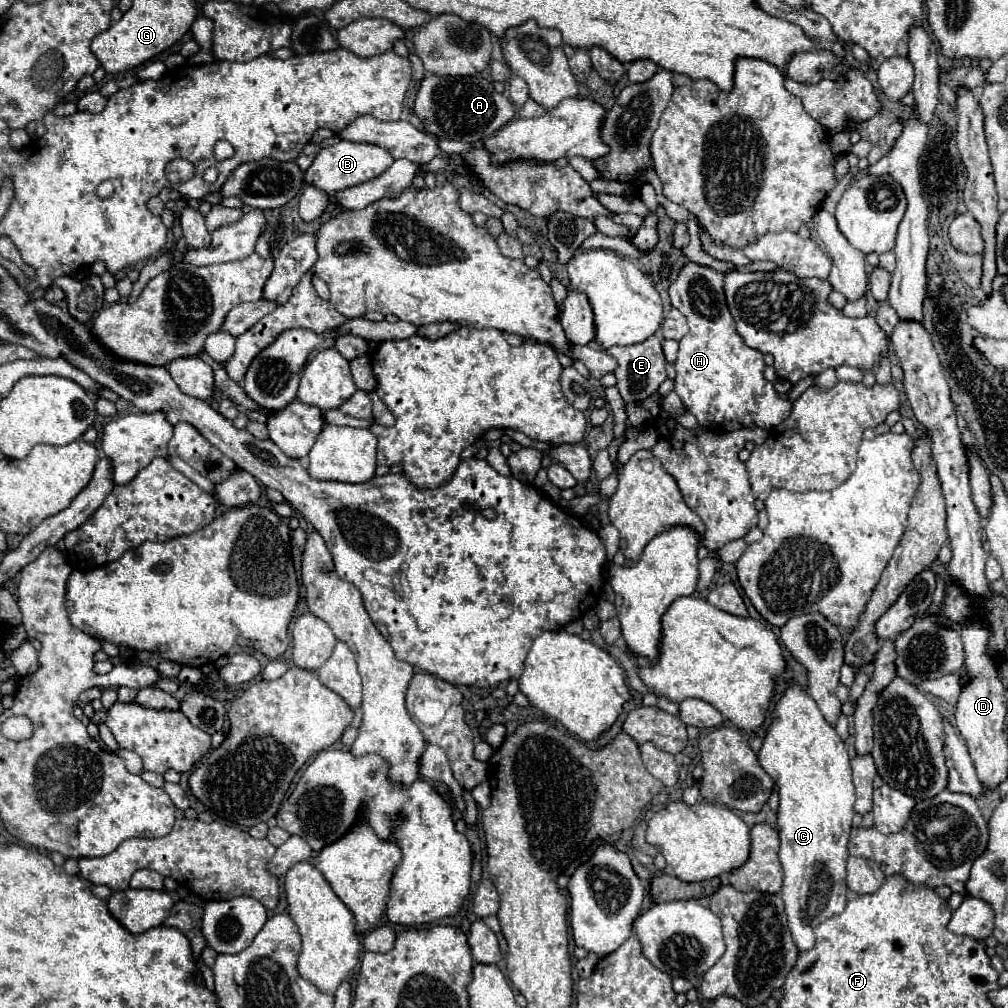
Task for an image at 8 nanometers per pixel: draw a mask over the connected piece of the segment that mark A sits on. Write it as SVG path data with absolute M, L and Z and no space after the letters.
M431 73L421 81L413 111L423 121L425 129L439 135L439 139L457 139L471 145L481 145L515 115L513 103L503 93L497 93L489 79L481 75L439 77Z

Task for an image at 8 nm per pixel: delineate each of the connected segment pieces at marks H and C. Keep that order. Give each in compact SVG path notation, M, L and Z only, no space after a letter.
M687 263L669 287L671 305L685 315L689 325L689 333L679 341L675 393L703 429L727 433L739 423L773 429L791 413L791 401L779 399L773 383L763 377L763 353L747 347L737 333L735 319L725 305L723 279L725 275L711 267Z
M791 685L781 701L775 705L773 723L763 739L763 747L757 753L761 767L779 787L779 809L777 809L777 827L779 827L779 861L783 865L783 889L781 899L785 903L787 925L791 929L793 941L799 951L807 951L815 945L813 927L821 921L839 915L847 905L847 883L845 883L845 863L849 857L847 843L851 833L851 819L855 815L855 787L851 781L849 755L835 733L835 729L823 719L817 703L809 697L799 685Z

